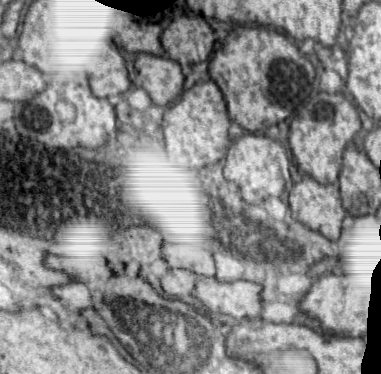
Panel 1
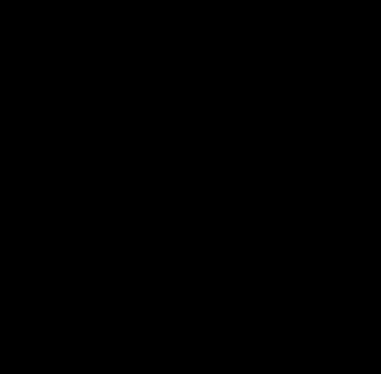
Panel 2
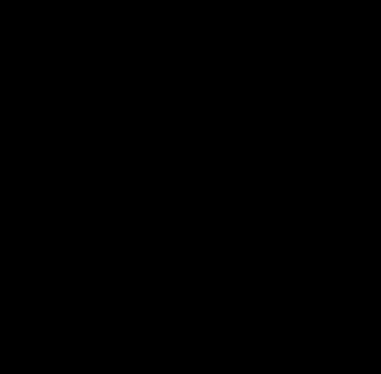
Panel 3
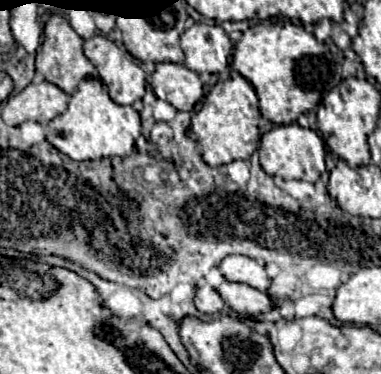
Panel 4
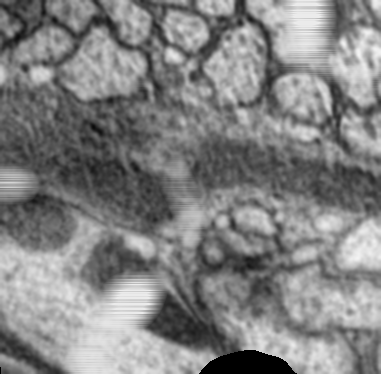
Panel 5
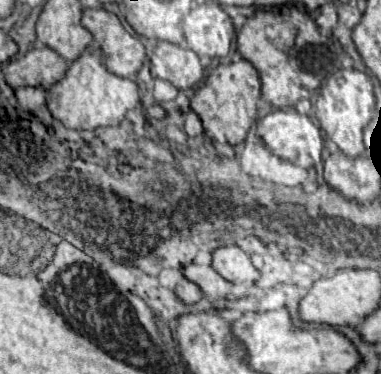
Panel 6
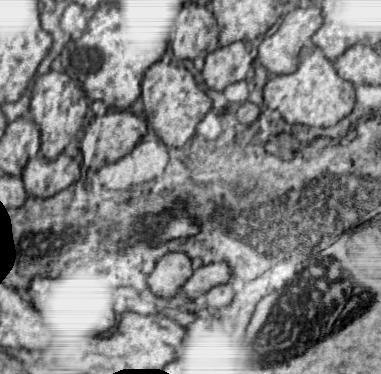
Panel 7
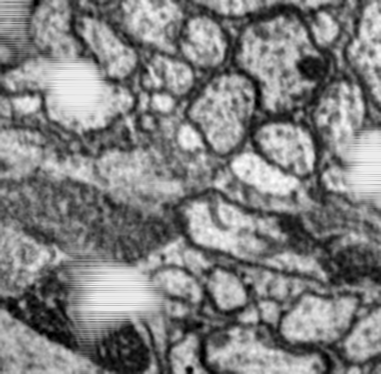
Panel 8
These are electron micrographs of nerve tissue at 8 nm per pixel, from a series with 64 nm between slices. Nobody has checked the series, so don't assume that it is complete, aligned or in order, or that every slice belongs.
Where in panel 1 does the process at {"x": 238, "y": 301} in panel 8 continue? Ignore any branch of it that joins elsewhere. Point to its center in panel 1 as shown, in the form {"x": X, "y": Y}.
{"x": 180, "y": 256}

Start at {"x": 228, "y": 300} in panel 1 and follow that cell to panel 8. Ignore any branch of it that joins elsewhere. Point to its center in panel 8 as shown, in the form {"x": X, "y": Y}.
{"x": 177, "y": 283}

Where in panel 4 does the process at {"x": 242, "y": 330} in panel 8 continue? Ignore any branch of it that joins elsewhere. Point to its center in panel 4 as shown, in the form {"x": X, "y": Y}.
{"x": 349, "y": 356}

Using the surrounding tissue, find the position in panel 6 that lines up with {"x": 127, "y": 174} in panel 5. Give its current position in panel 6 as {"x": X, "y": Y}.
{"x": 109, "y": 205}

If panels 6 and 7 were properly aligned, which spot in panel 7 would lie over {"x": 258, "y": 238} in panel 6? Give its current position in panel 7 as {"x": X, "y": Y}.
{"x": 146, "y": 240}

